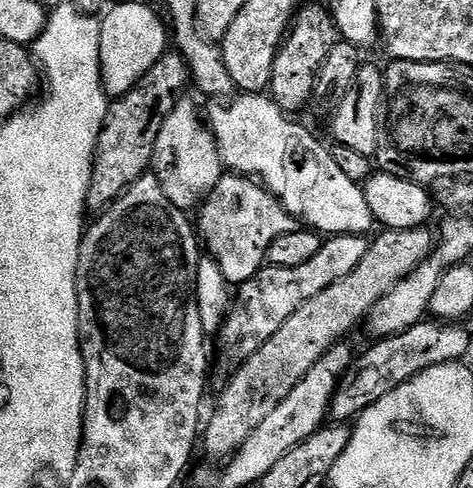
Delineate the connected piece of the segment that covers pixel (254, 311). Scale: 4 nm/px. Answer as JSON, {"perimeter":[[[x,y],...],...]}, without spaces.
{"perimeter":[[[331,235],[321,241],[319,253],[300,266],[264,266],[248,282],[240,285],[225,313],[217,333],[223,354],[233,362],[247,360],[256,354],[256,350],[260,350],[260,346],[264,346],[264,342],[268,342],[268,338],[272,338],[272,334],[276,334],[276,330],[280,330],[280,326],[284,326],[284,322],[288,322],[288,318],[308,302],[308,298],[320,294],[320,290],[328,290],[332,282],[340,282],[340,278],[352,274],[364,259],[364,254],[368,254],[369,245],[370,240],[365,235]]]}

